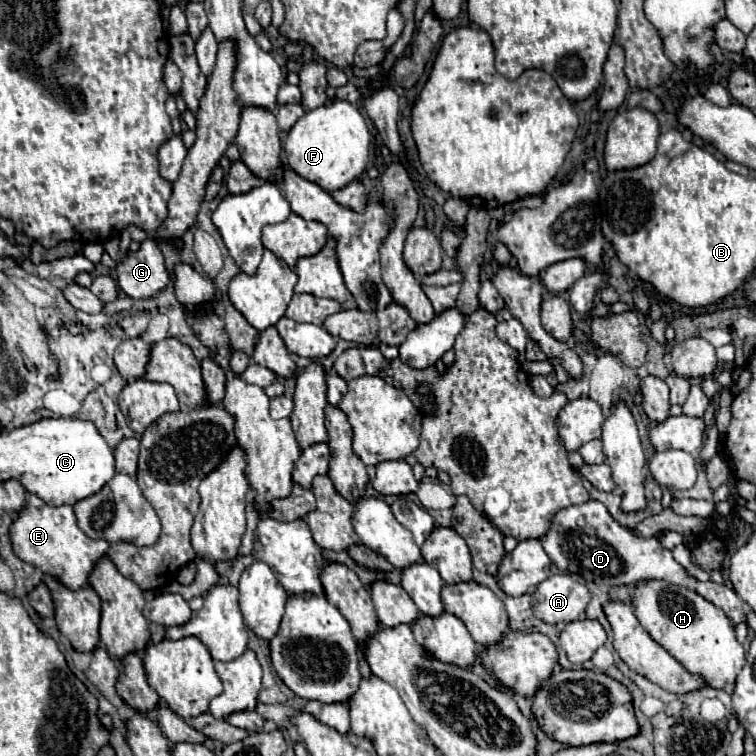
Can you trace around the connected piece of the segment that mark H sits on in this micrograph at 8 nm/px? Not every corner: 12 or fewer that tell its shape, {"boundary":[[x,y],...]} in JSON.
{"boundary":[[673,583],[635,585],[651,639],[711,689],[745,665],[729,617]]}

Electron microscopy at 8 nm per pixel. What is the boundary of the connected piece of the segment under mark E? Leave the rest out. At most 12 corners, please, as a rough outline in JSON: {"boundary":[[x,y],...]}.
{"boundary":[[33,493],[11,523],[13,553],[71,589],[85,587],[105,539],[71,505]]}

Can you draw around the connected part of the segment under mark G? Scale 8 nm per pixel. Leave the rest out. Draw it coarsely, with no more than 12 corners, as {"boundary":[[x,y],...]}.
{"boundary":[[155,239],[117,263],[117,283],[149,299],[169,283]]}

